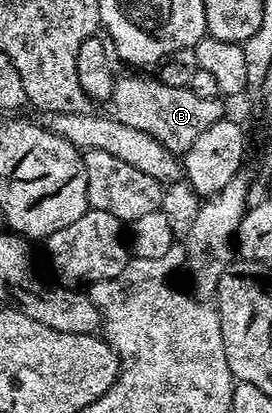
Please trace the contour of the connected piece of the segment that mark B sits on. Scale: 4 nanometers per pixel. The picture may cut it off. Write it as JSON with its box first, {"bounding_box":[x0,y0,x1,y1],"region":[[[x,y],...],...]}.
{"bounding_box":[112,73,224,153],"region":[[[130,73],[117,80],[114,85],[114,97],[112,100],[113,118],[119,119],[131,129],[138,129],[140,133],[146,133],[156,137],[164,145],[164,149],[175,153],[185,153],[208,129],[210,125],[216,125],[216,121],[224,118],[221,98],[208,100],[196,97],[189,87],[173,87],[164,85],[157,77],[148,76],[146,73]]]}

